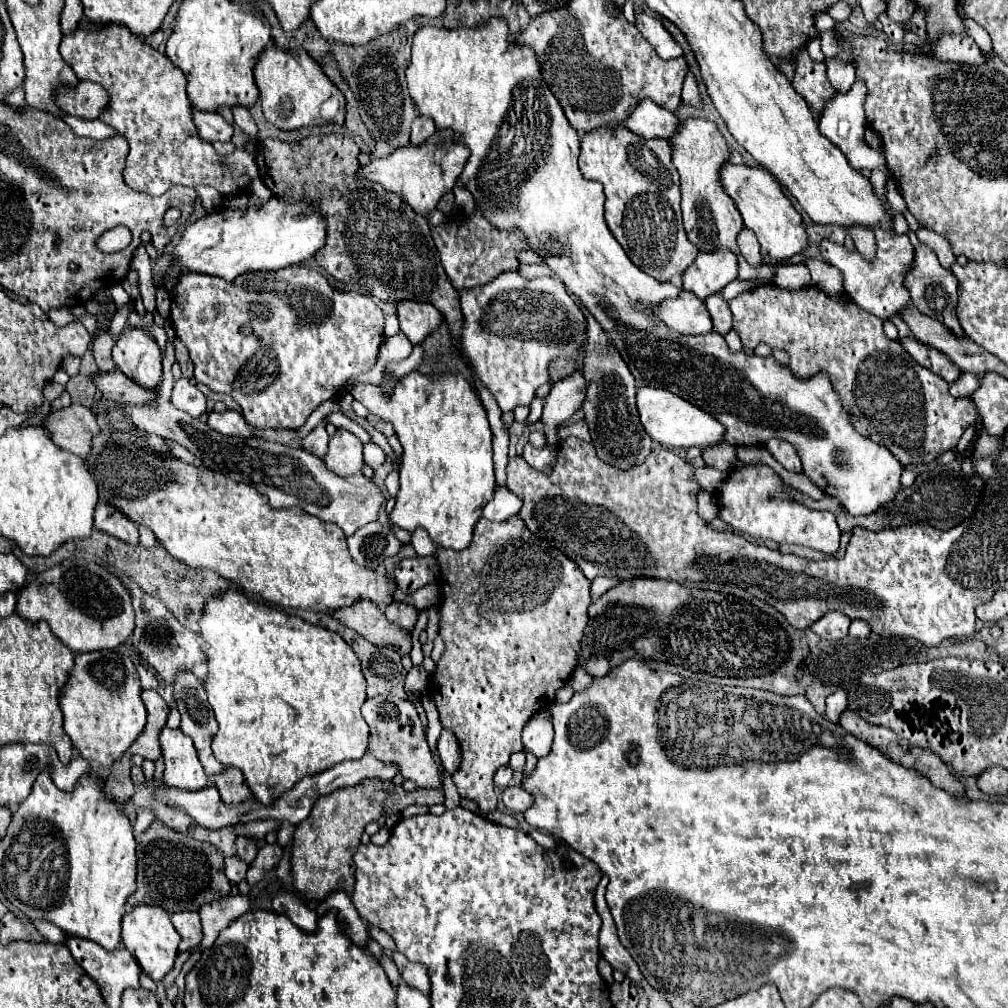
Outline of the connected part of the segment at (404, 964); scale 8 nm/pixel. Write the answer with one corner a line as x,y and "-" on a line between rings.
395,952
393,960
395,960
401,976
409,982
409,986
421,990
423,994
429,994
429,974
427,974
427,968
423,964
409,962
401,952

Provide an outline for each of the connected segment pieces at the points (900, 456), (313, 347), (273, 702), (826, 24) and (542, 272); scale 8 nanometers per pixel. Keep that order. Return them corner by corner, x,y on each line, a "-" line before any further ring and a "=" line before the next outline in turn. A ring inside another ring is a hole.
761,284
733,298
729,306
733,312
733,326
739,332
745,350
751,352
761,342
769,344
771,348
787,350
791,356
789,366
793,374
801,378
827,370
845,410
851,414
855,430
867,438
873,438
873,442
887,446
887,450
891,450
903,466
927,464
935,460
939,452
953,450
963,430
977,420
975,402
971,398
953,398
949,394
949,384
941,376
919,366
909,354
905,364
905,348
899,340
889,340
883,334
883,320
861,310
845,296
841,296
841,300
833,300
817,286
805,286
791,292
777,288
775,284
=
289,266
289,268
281,268
275,272
247,272
237,276
237,280
233,282
225,282
223,278
213,278
209,274
183,274
175,286
175,292
171,294
171,322
175,328
177,338
185,344
185,348
189,350
189,356
195,364
195,380
205,384
211,392
223,392
229,394
243,410
245,420
259,428
259,430
269,430
269,428
289,428
289,430
297,430
305,424
305,420
311,416
311,412
315,408
319,408
325,400
337,396
339,388
353,376
359,376
365,370
371,370
375,366
377,354
379,354
379,346
383,344
383,312
375,306
375,302
371,300
369,294
361,294
357,290
337,290
333,288
327,278
323,274
319,274
313,268
307,266
-
243,324
251,324
253,334
251,336
243,336
239,332
239,326
=
237,588
205,598
199,628
207,644
205,692
219,722
219,732
213,738
215,758
223,766
241,768
259,802
271,804
281,792
293,788
299,778
327,770
343,760
361,758
367,752
369,728
361,716
365,678
359,658
337,632
255,602
=
819,14
819,16
817,16
818,34
825,30
833,30
837,28
837,24
839,24
839,22
837,22
835,18
831,18
829,14
=
523,264
519,268
519,274
525,278
541,278
541,276
555,276
553,270
547,268
547,264

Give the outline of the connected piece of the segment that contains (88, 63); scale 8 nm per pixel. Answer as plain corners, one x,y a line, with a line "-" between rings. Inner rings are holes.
107,24
97,30
77,28
61,38
59,52
63,60
73,68
79,80
99,82
109,92
111,102
99,120
113,126
121,136
127,138
131,150
127,156
127,166
123,170
123,176
125,182
135,190
145,192
149,196
161,196
165,194
165,190
169,190
169,186
175,184
183,184
183,186
205,184
205,186
213,186
221,196
229,196
243,192
259,176
255,156
239,148
229,156
221,156
215,152
215,148
209,142
197,138
199,134
197,134
197,126
193,124
193,108
187,98
185,76
177,66
173,66
173,62
169,62
165,54
145,44
125,24

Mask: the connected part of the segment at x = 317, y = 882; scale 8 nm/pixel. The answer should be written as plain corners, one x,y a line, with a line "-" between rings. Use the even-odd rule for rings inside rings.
365,778
361,784
353,788
341,788
327,796
321,796
311,814
297,826
293,834
293,848
291,848
291,864
293,864
293,878
295,888
305,898
323,900
327,894
335,890
353,890
355,882
355,864
353,854
359,846
359,838
369,822
375,822
379,816
385,814
383,800
389,800
389,814
403,812
407,806
423,804
443,804
443,792
441,790
413,790
407,792
403,786
393,784
391,780
379,780
379,778

